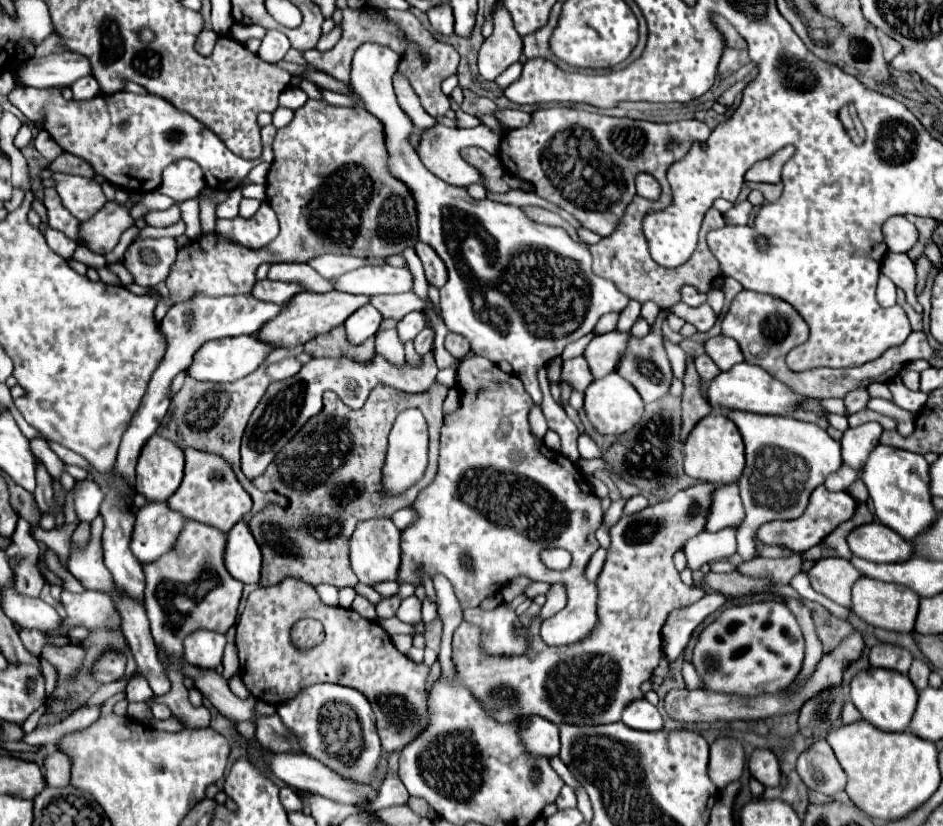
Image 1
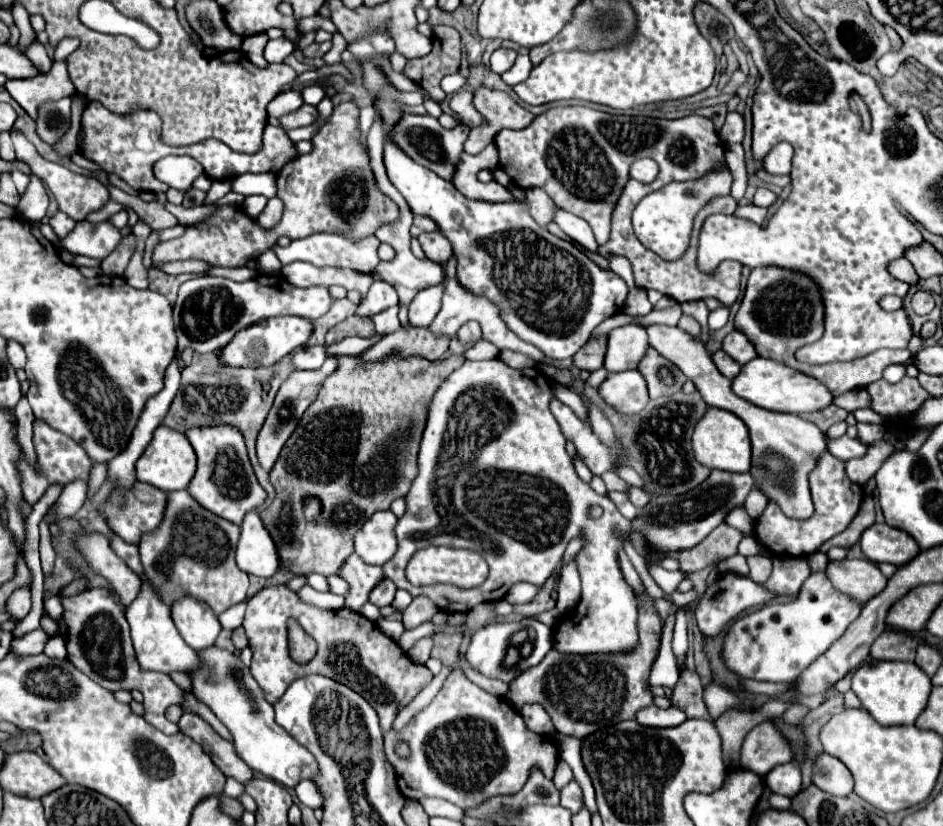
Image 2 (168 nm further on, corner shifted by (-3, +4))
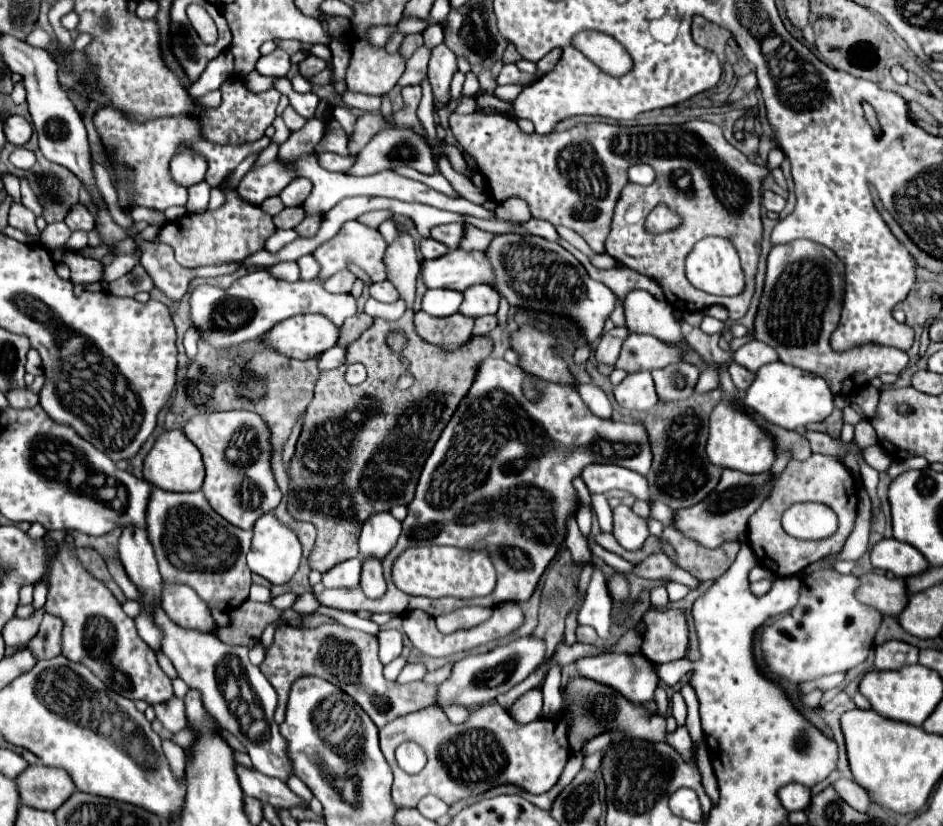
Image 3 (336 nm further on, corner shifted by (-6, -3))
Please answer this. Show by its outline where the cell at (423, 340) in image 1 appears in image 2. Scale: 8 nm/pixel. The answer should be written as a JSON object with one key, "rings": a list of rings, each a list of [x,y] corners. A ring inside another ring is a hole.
{"rings":[[[450,278],[450,280],[446,280],[446,292],[444,292],[444,300],[442,300],[442,310],[438,312],[436,320],[434,320],[428,328],[432,328],[432,332],[444,332],[444,334],[448,334],[448,336],[456,336],[458,328],[460,328],[464,322],[468,322],[468,320],[478,320],[480,326],[482,326],[484,338],[486,338],[488,342],[496,344],[500,350],[502,350],[502,348],[510,348],[510,350],[516,350],[516,352],[522,352],[522,354],[534,358],[538,364],[544,362],[544,354],[542,354],[536,346],[532,346],[532,344],[520,340],[512,330],[508,330],[508,326],[506,326],[504,320],[500,318],[500,310],[496,308],[496,304],[492,304],[486,296],[476,296],[476,294],[472,294],[472,292],[466,290],[456,278]]]}

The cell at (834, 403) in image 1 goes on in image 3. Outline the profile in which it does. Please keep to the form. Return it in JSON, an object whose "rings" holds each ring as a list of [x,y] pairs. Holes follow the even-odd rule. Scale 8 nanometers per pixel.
{"rings":[[[775,361],[775,363],[763,365],[757,371],[751,387],[745,391],[743,403],[755,409],[769,423],[775,423],[781,427],[781,425],[807,425],[807,423],[825,421],[835,409],[833,399],[835,397],[831,389],[827,387],[825,379],[821,379],[819,375]]]}

